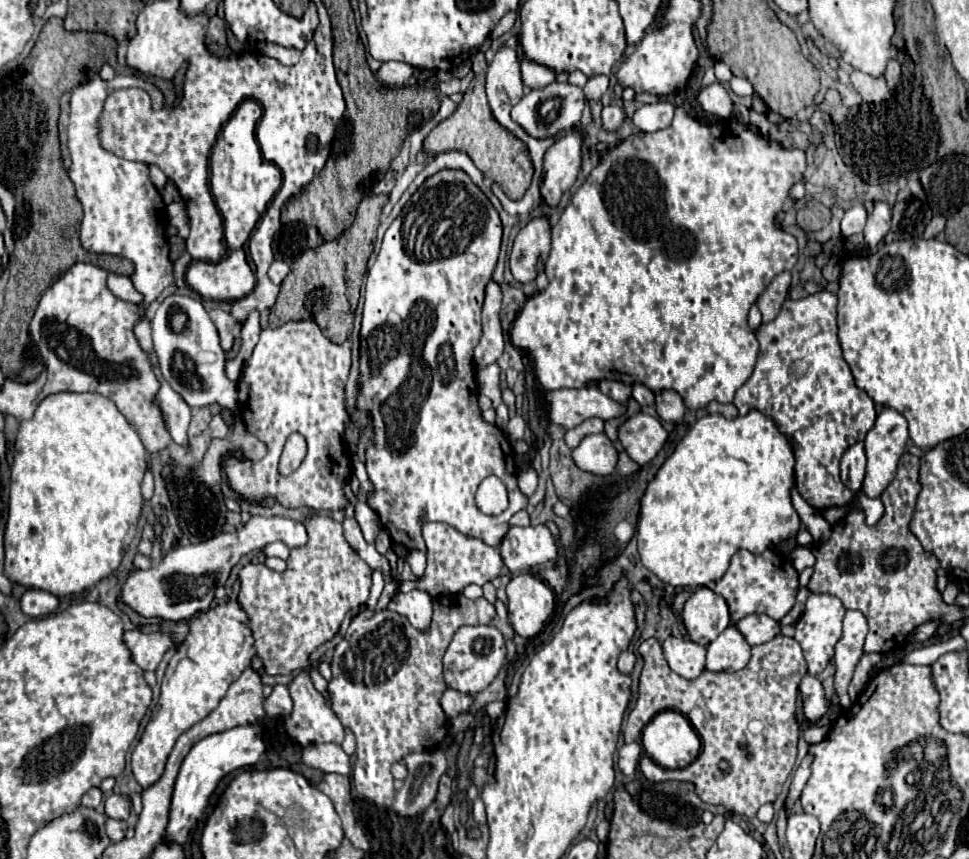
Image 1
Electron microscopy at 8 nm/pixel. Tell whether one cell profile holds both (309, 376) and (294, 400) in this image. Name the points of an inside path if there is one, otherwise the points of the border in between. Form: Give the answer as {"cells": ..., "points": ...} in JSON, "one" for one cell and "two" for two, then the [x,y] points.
{"cells":"one","points":[[292,396]]}

